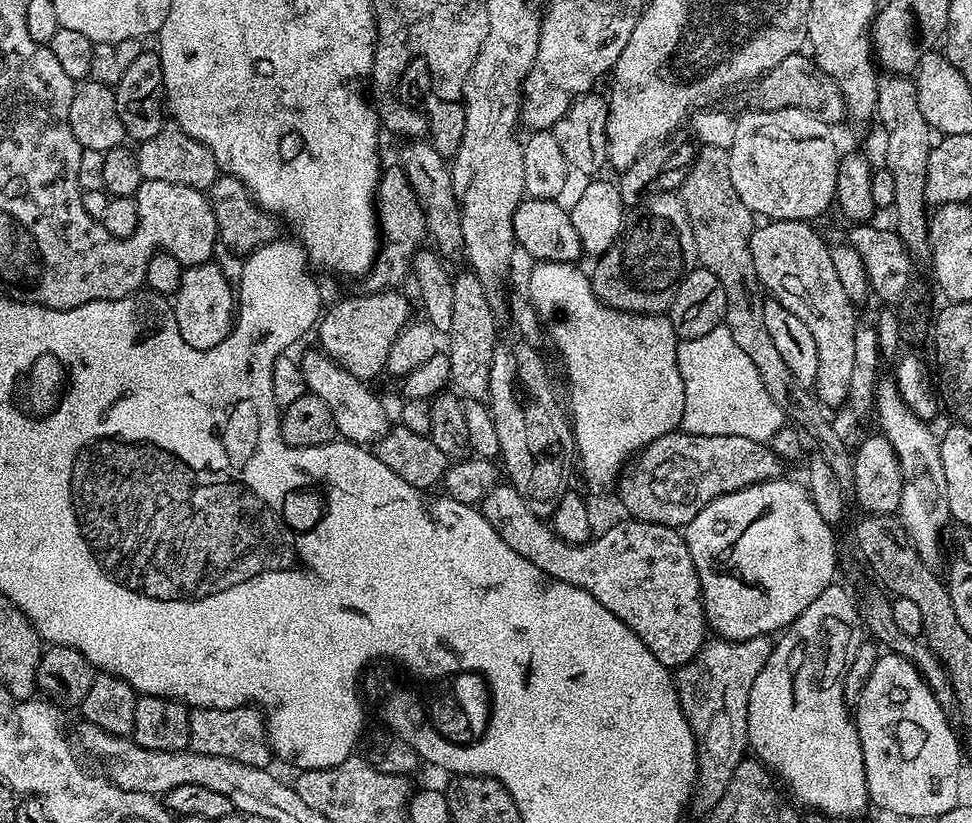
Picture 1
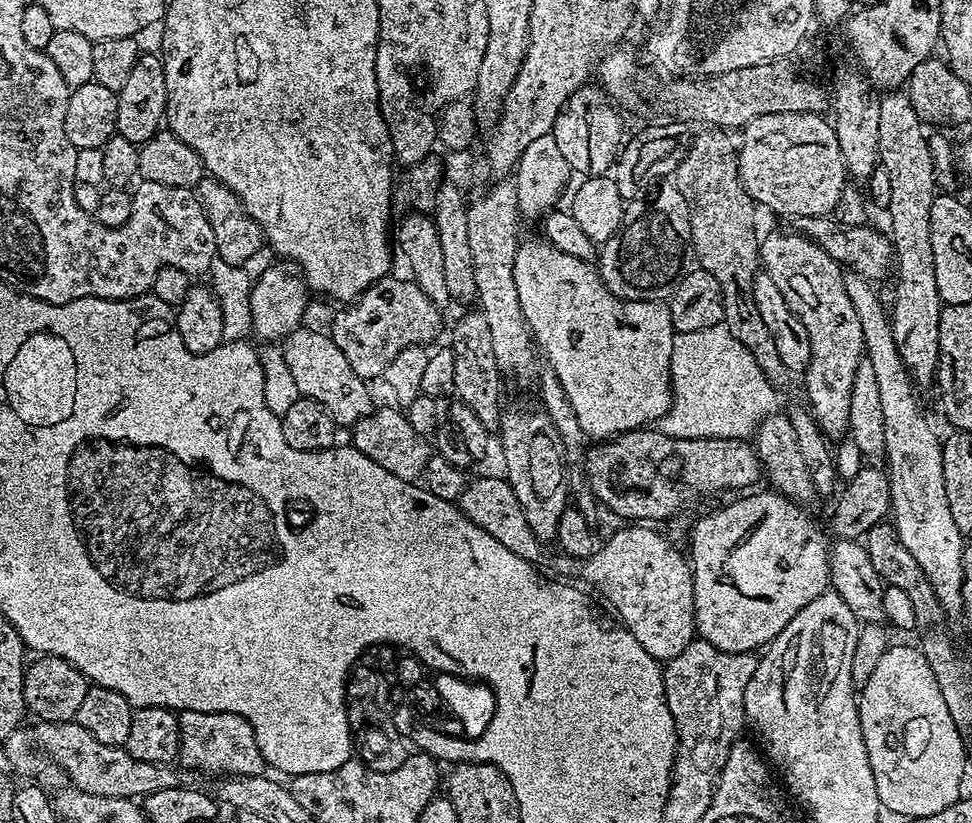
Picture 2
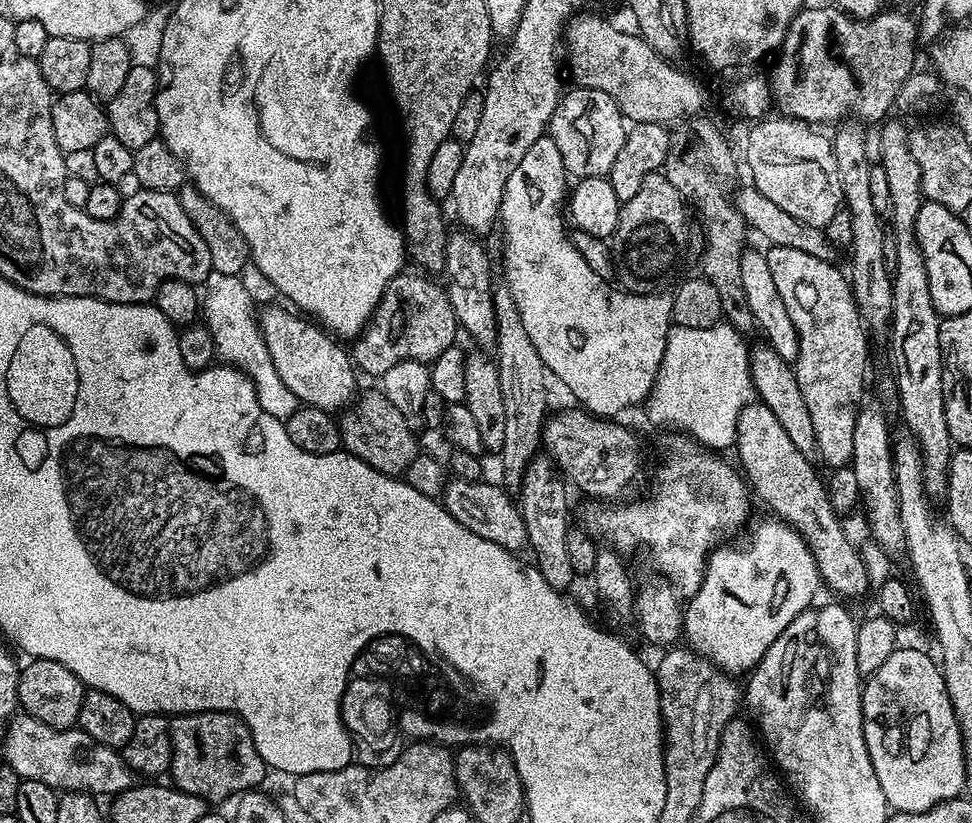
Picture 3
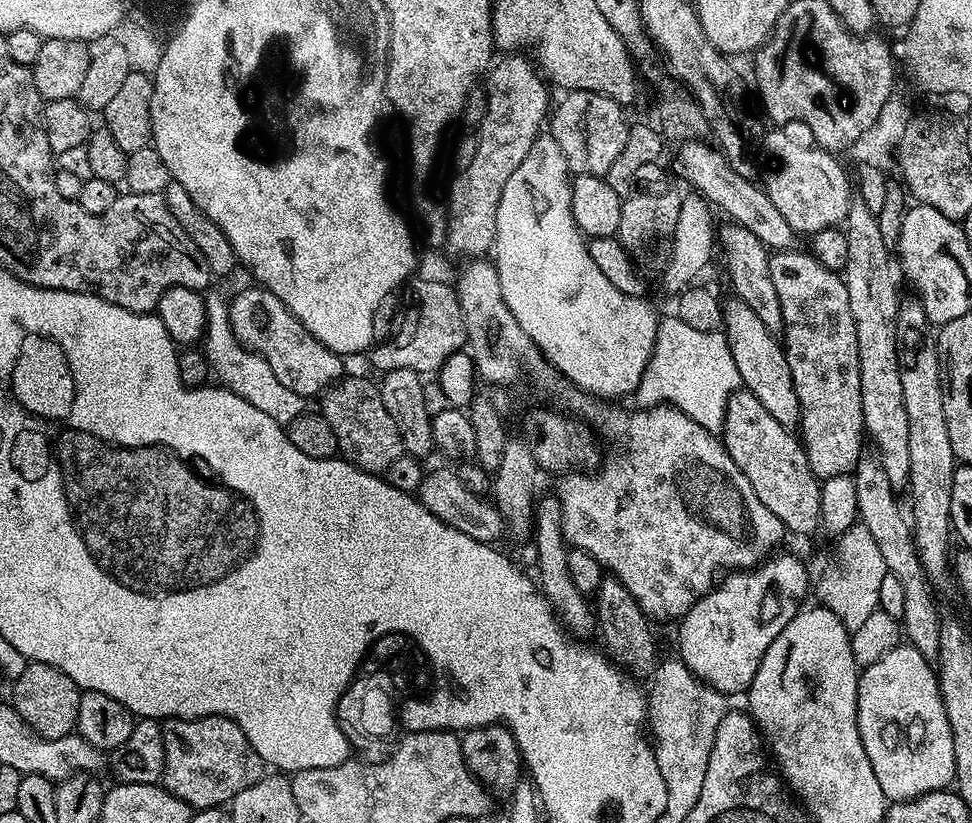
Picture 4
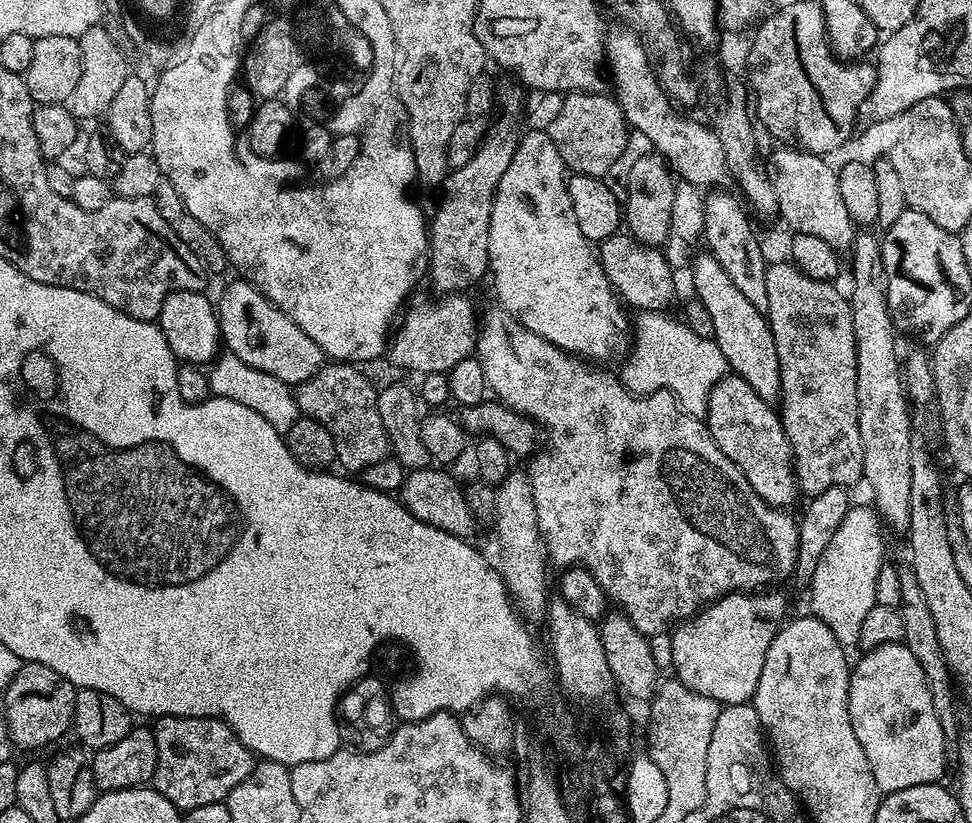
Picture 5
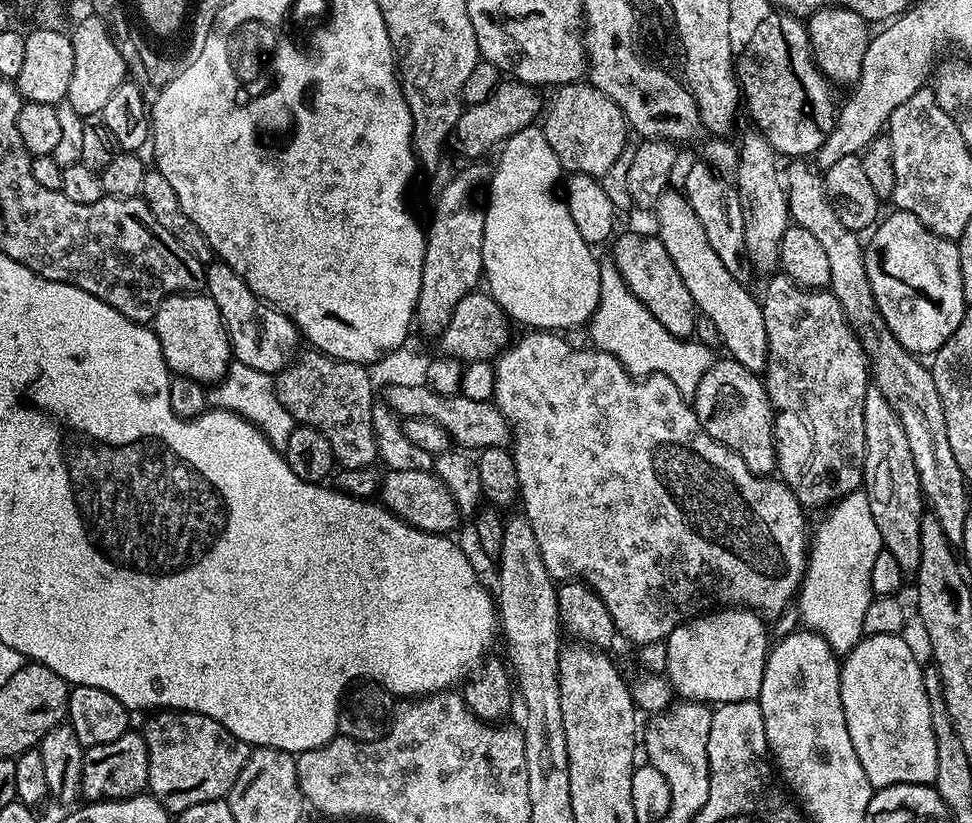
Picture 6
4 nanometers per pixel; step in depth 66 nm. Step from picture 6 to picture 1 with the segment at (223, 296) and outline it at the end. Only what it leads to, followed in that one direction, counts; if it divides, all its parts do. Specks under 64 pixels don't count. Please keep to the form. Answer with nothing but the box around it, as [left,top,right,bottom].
[298,350,390,446]

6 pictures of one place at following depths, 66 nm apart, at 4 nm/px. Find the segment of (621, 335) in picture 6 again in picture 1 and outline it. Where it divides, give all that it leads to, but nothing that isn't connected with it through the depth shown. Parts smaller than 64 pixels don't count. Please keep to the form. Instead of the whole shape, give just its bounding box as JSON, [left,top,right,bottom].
[677,326,786,442]

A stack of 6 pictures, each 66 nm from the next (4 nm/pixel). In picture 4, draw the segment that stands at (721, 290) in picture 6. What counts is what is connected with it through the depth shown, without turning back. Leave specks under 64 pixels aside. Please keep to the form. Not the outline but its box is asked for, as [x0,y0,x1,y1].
[722,298,800,430]

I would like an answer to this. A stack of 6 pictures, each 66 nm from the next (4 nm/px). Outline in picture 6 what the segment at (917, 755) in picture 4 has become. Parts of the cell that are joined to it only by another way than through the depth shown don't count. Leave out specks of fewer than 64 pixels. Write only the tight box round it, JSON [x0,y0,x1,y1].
[840,634,938,789]

